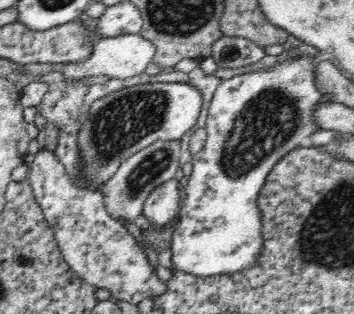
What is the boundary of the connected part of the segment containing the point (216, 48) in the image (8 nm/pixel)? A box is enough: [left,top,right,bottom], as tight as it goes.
[211,35,266,69]

